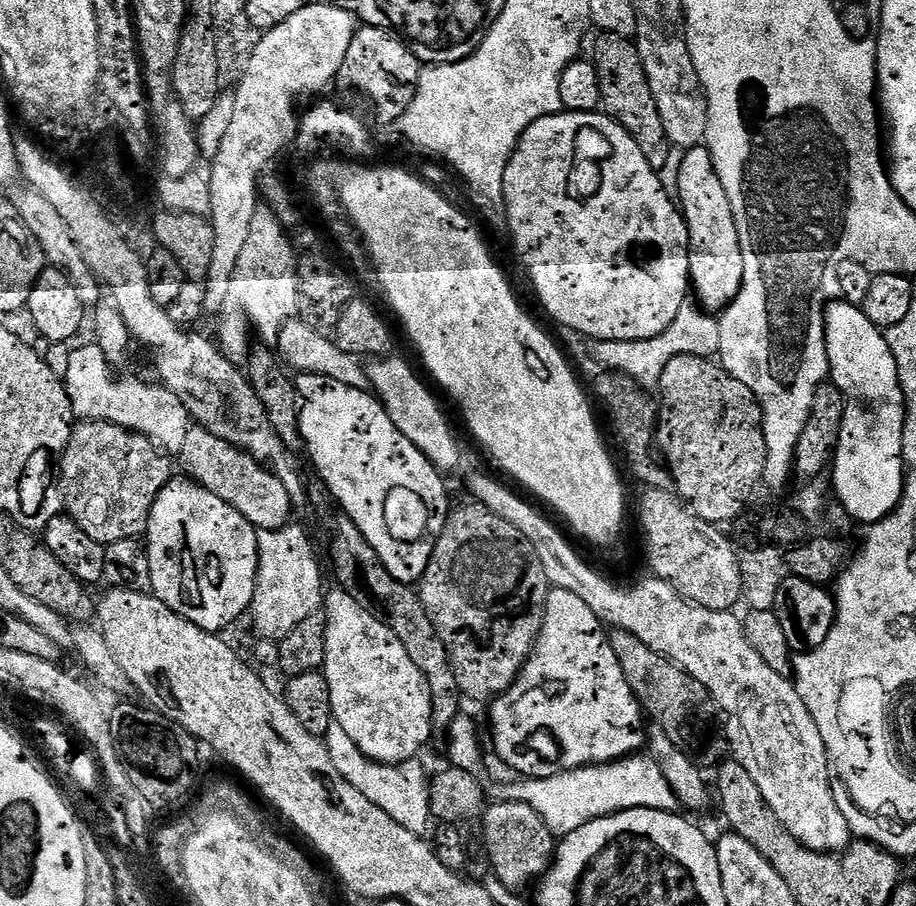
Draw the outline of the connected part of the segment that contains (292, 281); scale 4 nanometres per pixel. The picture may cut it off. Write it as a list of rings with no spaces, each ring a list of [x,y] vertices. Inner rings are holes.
[[[259,207],[250,222],[249,235],[242,246],[230,282],[229,293],[217,313],[217,341],[221,351],[232,361],[241,363],[250,351],[250,326],[254,326],[257,336],[263,343],[275,345],[280,338],[284,322],[299,315],[298,302],[298,256],[292,248],[293,241],[287,231],[268,207]],[[250,338],[250,339],[249,339]]]

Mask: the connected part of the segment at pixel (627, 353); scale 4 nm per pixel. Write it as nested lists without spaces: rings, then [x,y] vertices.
[[[687,300],[678,310],[678,315],[670,326],[652,339],[627,340],[626,342],[600,340],[595,341],[591,347],[597,360],[604,364],[603,367],[624,372],[638,381],[646,390],[654,390],[659,387],[665,367],[674,357],[696,356],[711,359],[719,353],[720,344],[719,321],[711,313],[701,310],[695,303]]]

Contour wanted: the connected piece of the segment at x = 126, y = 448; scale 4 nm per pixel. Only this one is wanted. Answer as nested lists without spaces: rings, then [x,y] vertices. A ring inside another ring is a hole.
[[[101,420],[77,423],[58,464],[59,475],[60,472],[64,475],[62,504],[67,515],[72,516],[94,542],[105,546],[143,537],[155,500],[174,476],[167,458],[156,441],[141,432],[131,432]]]

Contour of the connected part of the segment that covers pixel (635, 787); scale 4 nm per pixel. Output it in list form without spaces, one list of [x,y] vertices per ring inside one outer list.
[[[633,754],[606,764],[589,764],[570,769],[553,777],[525,779],[524,784],[508,784],[502,794],[505,801],[528,803],[546,822],[556,838],[569,836],[586,822],[631,808],[653,808],[663,812],[676,812],[678,801],[666,774],[648,754]]]

